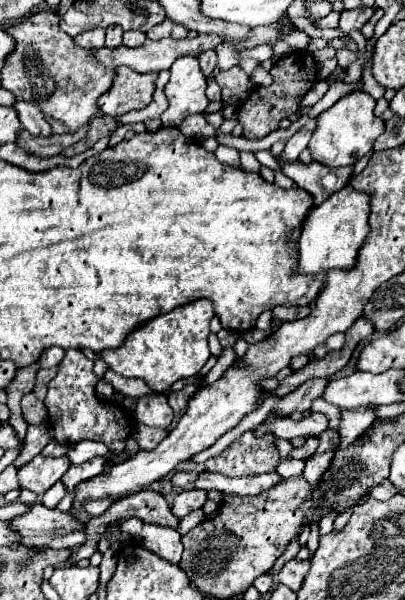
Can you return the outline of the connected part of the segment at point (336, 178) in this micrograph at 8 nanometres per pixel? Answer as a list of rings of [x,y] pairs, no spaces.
[[[277,156],[281,168],[283,168],[283,174],[289,176],[299,188],[307,190],[315,200],[315,204],[323,204],[333,192],[341,190],[347,182],[349,182],[349,176],[353,172],[353,168],[341,168],[341,170],[331,170],[331,168],[325,168],[321,166],[319,162],[311,162],[309,166],[307,164],[301,164],[299,160],[297,162],[283,162],[279,156]]]

